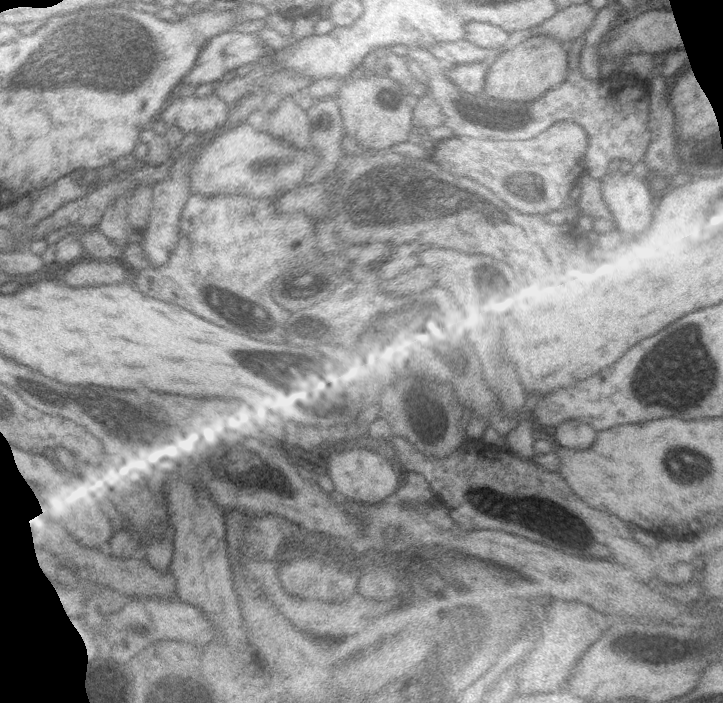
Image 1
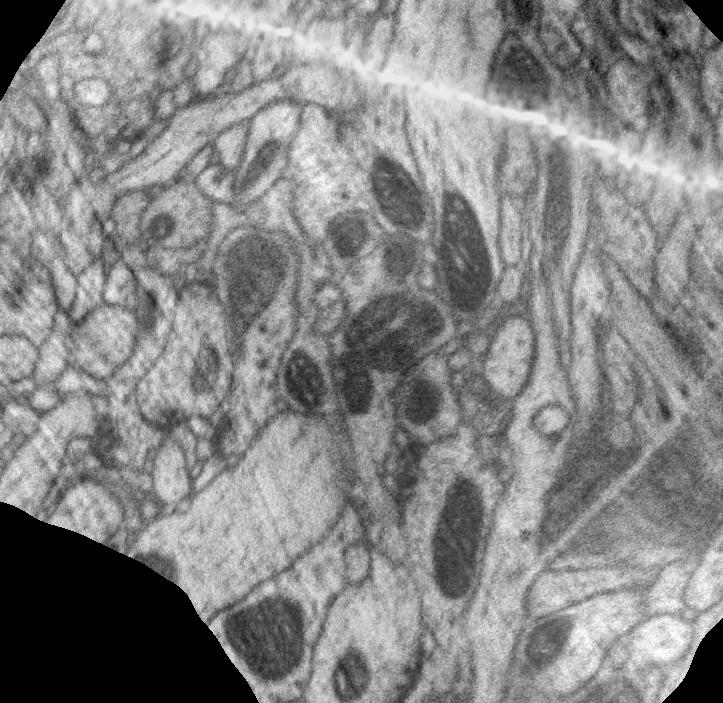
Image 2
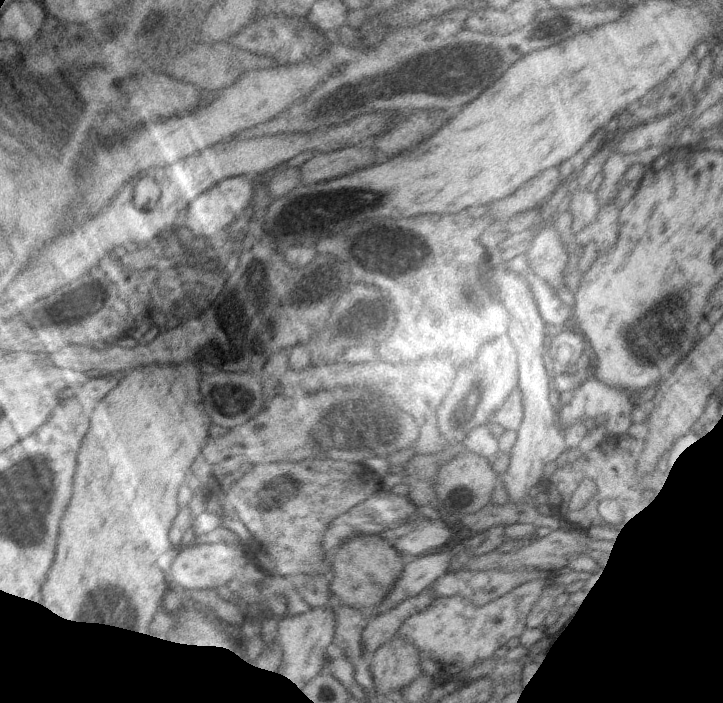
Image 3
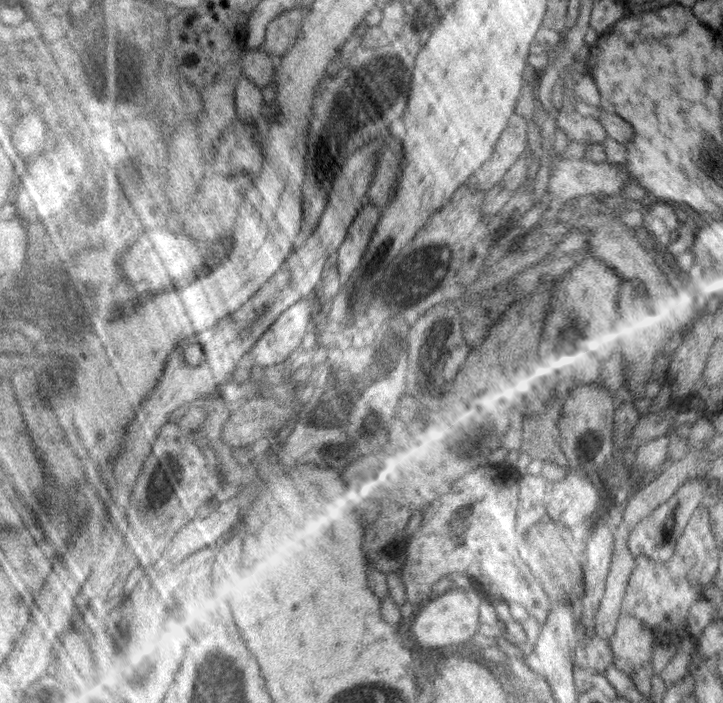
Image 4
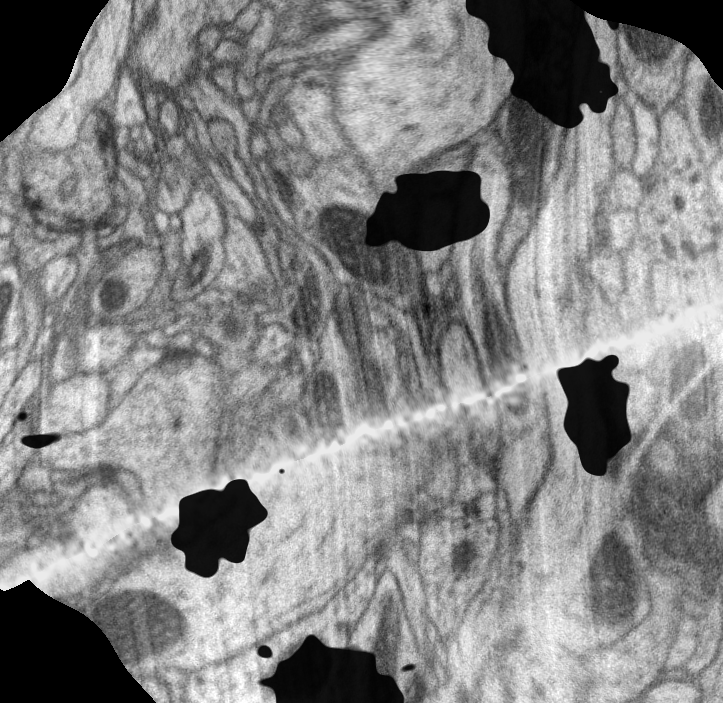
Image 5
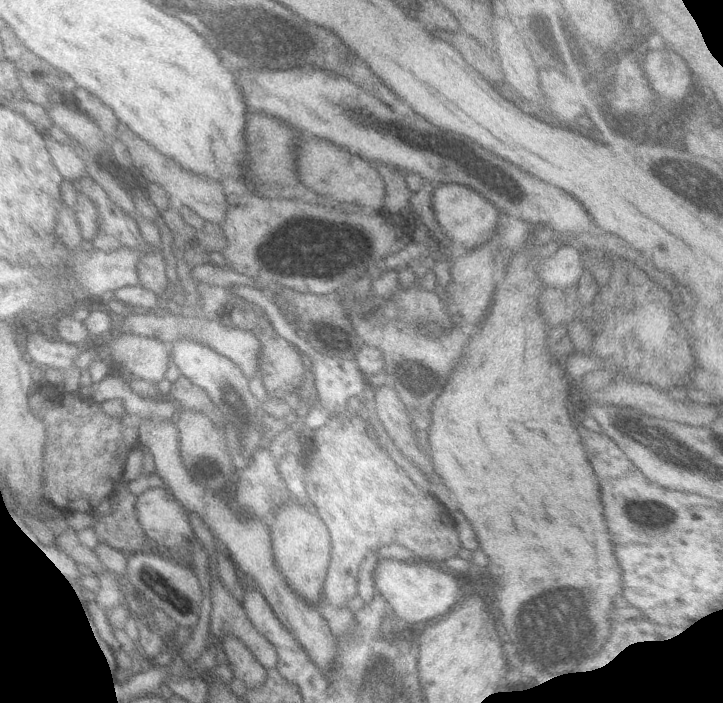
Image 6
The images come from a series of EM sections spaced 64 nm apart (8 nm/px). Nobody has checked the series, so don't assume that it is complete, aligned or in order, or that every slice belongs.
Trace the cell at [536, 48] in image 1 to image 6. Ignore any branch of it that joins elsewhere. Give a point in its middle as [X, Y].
[303, 547]

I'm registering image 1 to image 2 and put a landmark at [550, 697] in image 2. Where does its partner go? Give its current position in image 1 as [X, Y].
[692, 674]

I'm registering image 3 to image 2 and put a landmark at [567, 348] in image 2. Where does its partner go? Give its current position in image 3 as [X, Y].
[204, 147]

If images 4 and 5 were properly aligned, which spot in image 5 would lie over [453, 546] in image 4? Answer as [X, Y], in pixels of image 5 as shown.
[158, 451]

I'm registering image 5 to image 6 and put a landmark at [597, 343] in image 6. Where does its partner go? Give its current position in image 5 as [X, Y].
[431, 541]

